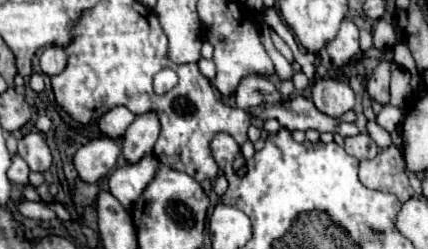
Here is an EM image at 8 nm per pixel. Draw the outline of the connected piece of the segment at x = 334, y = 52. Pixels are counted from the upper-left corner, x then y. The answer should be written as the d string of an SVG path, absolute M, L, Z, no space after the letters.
M345 19L341 23L337 37L327 45L327 53L331 57L331 63L335 67L341 67L341 65L349 63L359 51L361 51L359 49L359 29L353 21Z

